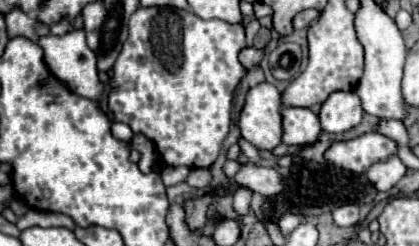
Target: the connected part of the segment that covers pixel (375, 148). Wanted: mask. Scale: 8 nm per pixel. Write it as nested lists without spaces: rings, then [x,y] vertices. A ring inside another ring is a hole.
[[[367,132],[353,140],[333,142],[325,150],[325,160],[353,174],[367,174],[373,162],[385,162],[389,154],[397,154],[397,142],[379,132]]]

